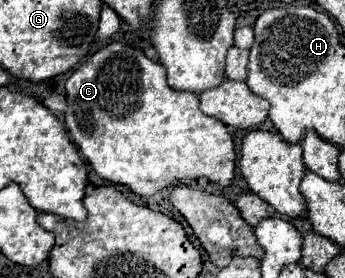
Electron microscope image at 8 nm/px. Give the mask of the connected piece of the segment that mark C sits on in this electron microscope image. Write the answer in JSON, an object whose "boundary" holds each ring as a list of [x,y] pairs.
{"boundary":[[[111,42],[99,48],[87,62],[73,70],[65,82],[65,90],[65,126],[81,154],[103,180],[125,184],[143,198],[165,186],[179,184],[181,180],[197,180],[201,176],[219,186],[227,186],[231,182],[235,170],[235,148],[227,126],[199,110],[197,94],[179,92],[167,86],[163,66],[149,60],[139,48],[123,42]]]}

